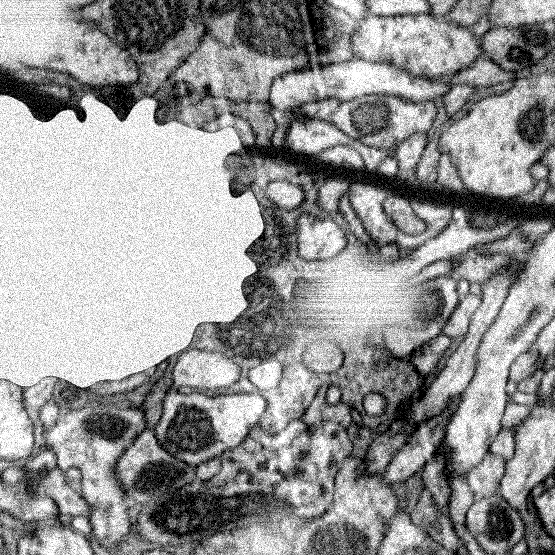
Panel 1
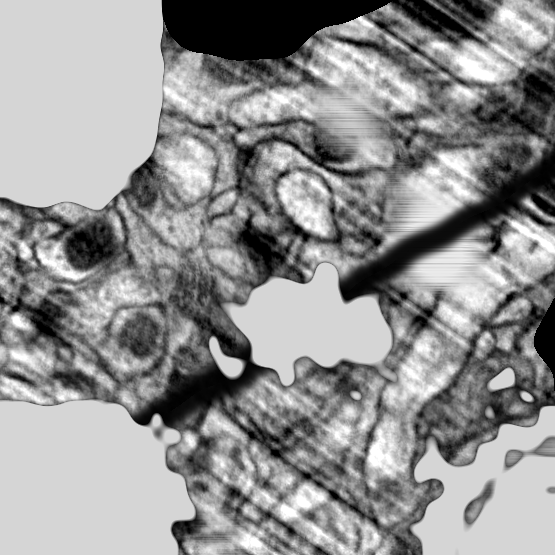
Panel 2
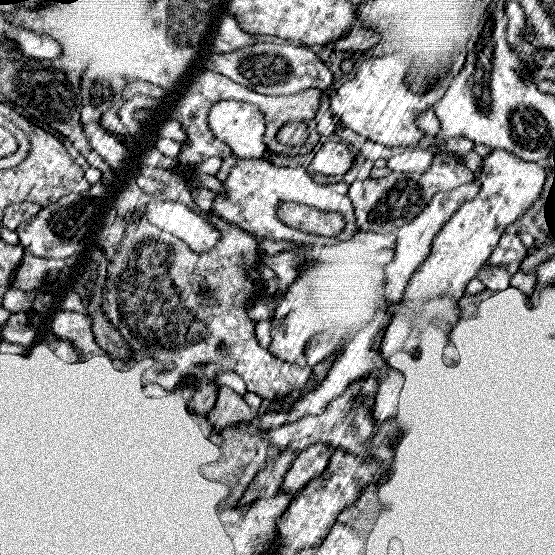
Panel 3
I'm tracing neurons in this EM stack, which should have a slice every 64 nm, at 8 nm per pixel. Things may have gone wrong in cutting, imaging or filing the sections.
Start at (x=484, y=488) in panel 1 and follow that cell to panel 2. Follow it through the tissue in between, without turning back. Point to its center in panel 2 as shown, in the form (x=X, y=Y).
(x=397, y=502)

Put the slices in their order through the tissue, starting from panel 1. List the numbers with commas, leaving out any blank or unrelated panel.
1, 2, 3

